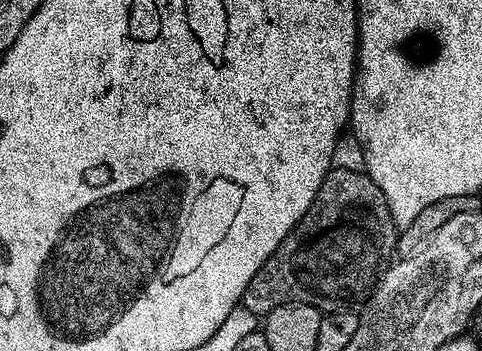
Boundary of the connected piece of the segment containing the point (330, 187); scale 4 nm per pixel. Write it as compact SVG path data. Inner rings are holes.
M333 166L322 181L314 201L307 213L300 218L298 225L284 238L282 245L269 257L262 269L254 273L242 306L250 309L257 317L269 315L274 309L291 303L301 303L323 308L328 305L356 305L371 296L377 282L378 270L387 268L397 254L398 228L396 216L390 209L388 197L378 189L378 185L363 170L351 171L348 167Z

